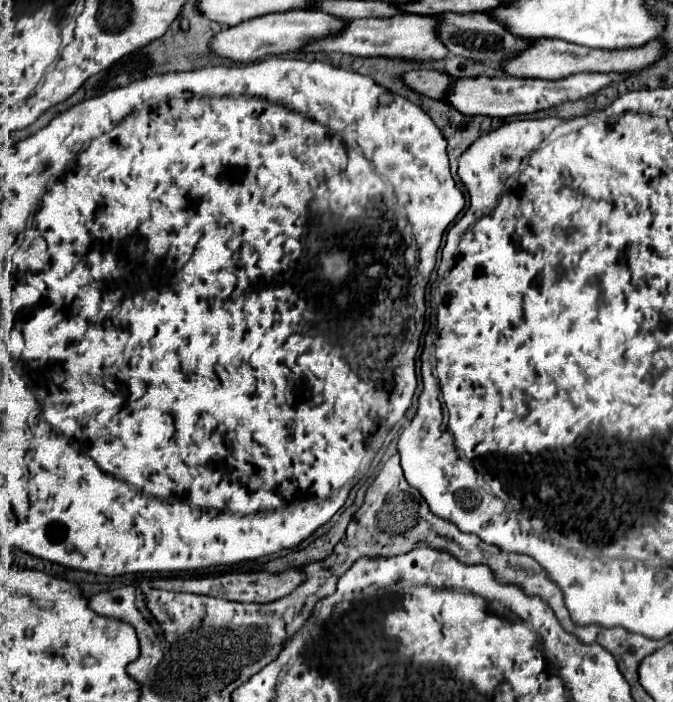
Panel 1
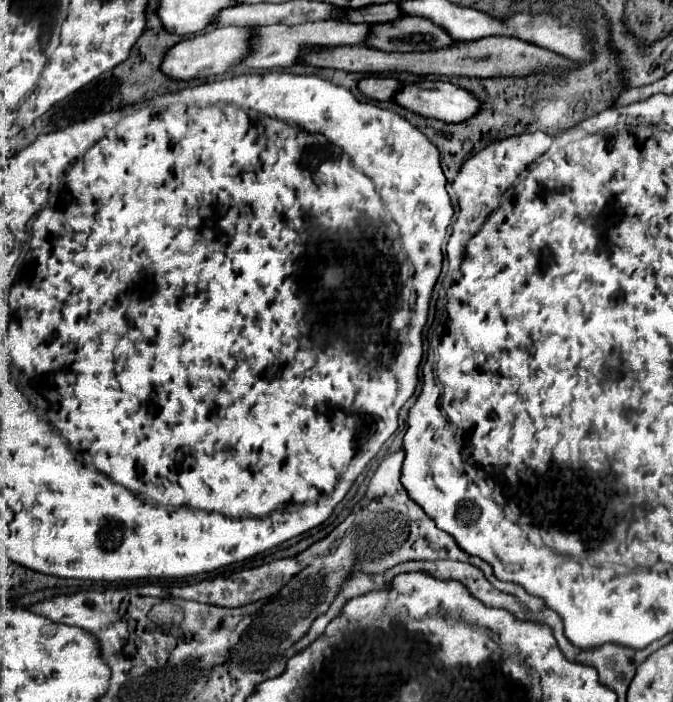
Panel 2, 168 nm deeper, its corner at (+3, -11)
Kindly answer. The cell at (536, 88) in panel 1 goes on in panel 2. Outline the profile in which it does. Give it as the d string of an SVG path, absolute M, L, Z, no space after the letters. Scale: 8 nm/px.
M423 80L409 84L395 96L403 108L425 118L437 118L449 124L459 124L481 112L483 102L469 90L441 80Z

